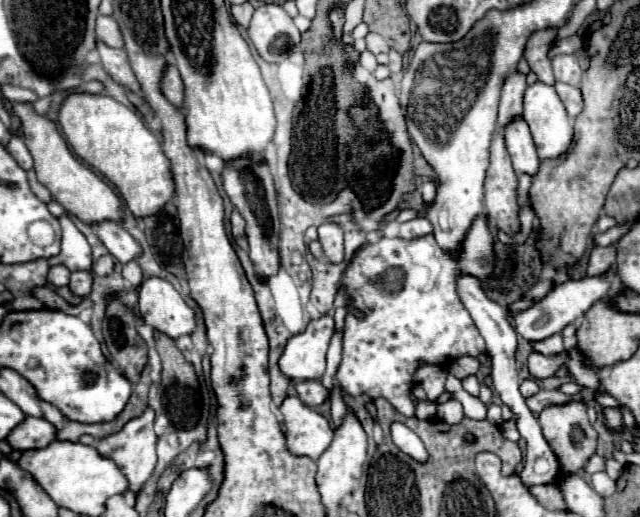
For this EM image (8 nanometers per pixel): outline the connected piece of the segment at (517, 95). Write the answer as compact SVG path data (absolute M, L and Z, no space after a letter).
M513 72L501 90L501 102L499 102L499 128L503 128L509 120L519 116L523 112L523 94L527 88L527 76L521 72Z

